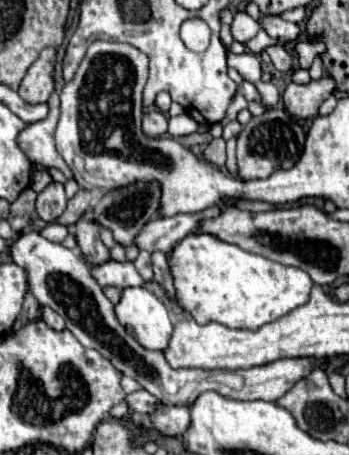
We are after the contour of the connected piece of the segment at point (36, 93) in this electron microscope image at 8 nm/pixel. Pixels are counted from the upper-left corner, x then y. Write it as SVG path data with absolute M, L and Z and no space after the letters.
M46 47L40 57L36 59L36 63L28 69L26 77L20 83L18 95L30 103L46 103L50 93L54 91L54 81L52 81L52 71L56 65L56 49Z

